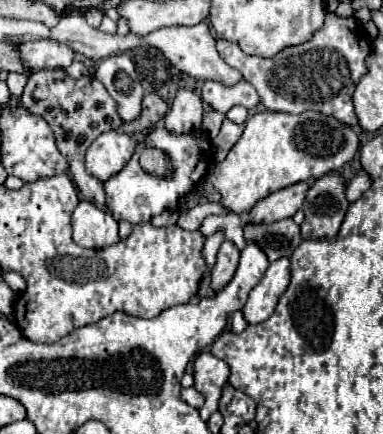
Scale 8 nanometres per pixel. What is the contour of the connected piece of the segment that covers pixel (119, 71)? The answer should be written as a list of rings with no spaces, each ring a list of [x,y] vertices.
[[[115,54],[109,56],[105,60],[101,60],[97,64],[97,72],[95,78],[99,82],[103,82],[103,86],[107,88],[107,92],[111,94],[111,98],[117,102],[117,112],[121,116],[123,122],[131,122],[141,114],[141,100],[143,100],[143,86],[139,82],[139,76],[135,72],[135,64],[127,54]]]

